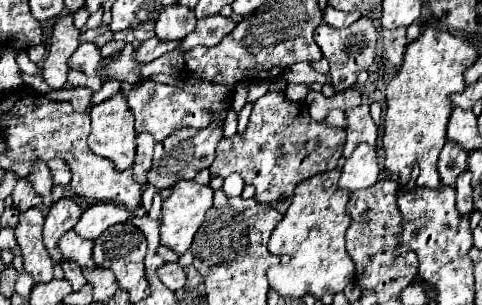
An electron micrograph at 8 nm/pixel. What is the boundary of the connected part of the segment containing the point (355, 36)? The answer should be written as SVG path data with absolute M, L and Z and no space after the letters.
M361 16L355 24L349 28L331 28L327 24L321 24L315 30L315 42L319 44L323 56L329 60L331 66L331 84L337 92L347 90L355 84L357 74L361 70L367 70L375 60L375 44L377 44L377 28L369 16Z

